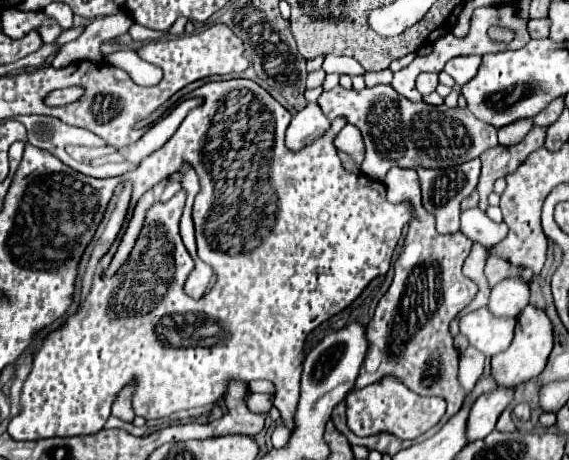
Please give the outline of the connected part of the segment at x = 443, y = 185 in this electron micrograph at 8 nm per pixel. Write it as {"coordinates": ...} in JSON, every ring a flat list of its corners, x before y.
{"coordinates":[[474,158,466,164,460,166,450,166,450,168,416,168,420,176,420,186,422,186,422,202,428,212,436,216,436,230,440,234,450,234,460,228,460,202,476,190,478,176,480,176,480,158]]}

